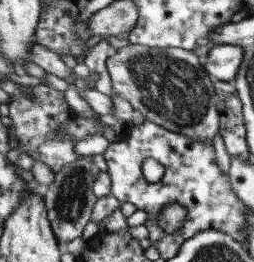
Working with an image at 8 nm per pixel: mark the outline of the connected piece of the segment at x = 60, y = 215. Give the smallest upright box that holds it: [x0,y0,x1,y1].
[44,157,98,245]

